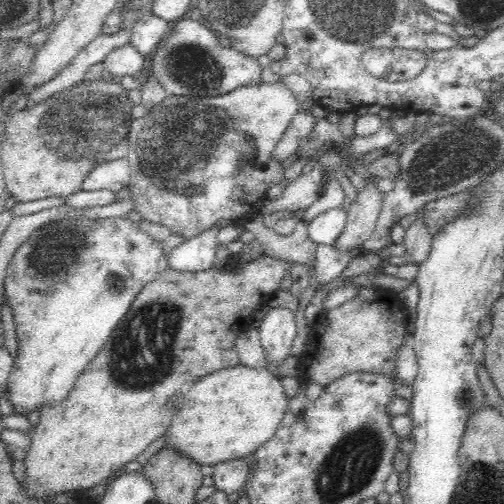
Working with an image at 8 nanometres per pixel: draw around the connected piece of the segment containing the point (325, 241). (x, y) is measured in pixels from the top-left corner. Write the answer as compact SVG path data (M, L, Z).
M342 205L331 206L329 210L320 213L305 225L308 238L319 244L333 246L347 220L347 212Z

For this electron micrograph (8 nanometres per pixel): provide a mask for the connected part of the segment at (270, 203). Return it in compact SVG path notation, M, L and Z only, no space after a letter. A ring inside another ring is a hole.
M317 158L306 161L301 173L295 179L285 182L285 190L281 197L265 199L259 208L260 214L274 214L283 211L305 211L319 198L319 188L322 182L321 164Z

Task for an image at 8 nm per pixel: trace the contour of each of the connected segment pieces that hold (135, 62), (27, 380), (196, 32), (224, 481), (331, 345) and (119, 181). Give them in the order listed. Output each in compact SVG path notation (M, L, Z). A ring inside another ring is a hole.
M128 42L112 50L102 63L106 77L117 80L130 75L136 77L138 73L142 73L144 55Z
M127 216L98 220L64 219L52 221L36 229L26 241L22 242L16 249L15 255L12 256L12 260L7 264L3 294L3 301L6 301L10 305L10 309L12 309L16 341L18 341L17 358L14 359L13 370L6 384L7 399L17 409L15 414L29 416L32 411L35 411L35 408L40 410L44 405L60 404L64 398L67 398L70 390L75 386L79 374L86 369L88 362L92 362L92 358L96 358L96 354L100 352L100 348L108 340L108 336L114 330L114 326L128 312L130 304L132 304L140 289L144 288L148 282L156 280L158 275L167 267L167 255L164 254L162 243L152 239L151 235L140 228L139 223L128 219Z
M185 17L183 20L176 21L171 34L164 36L155 51L153 60L151 60L152 76L156 77L157 84L162 89L166 89L168 94L187 97L215 97L244 85L263 83L261 77L262 68L257 58L237 52L231 47L224 47L218 41L218 35L208 29L201 20L196 21Z
M243 458L219 462L212 468L214 468L214 471L211 476L216 490L229 495L245 487L246 476L249 474L249 463Z
M362 287L358 294L351 299L345 300L340 306L330 309L327 314L327 320L320 320L312 328L312 340L307 343L306 356L302 358L304 372L310 379L310 382L317 383L322 387L328 386L342 378L346 373L366 372L374 374L386 374L395 379L395 369L398 352L401 350L404 336L406 336L406 310L402 308L400 300L386 300L388 294L386 289L373 287Z
M123 157L96 166L88 173L81 187L86 192L106 189L117 193L129 186L130 180L131 166L128 158Z

